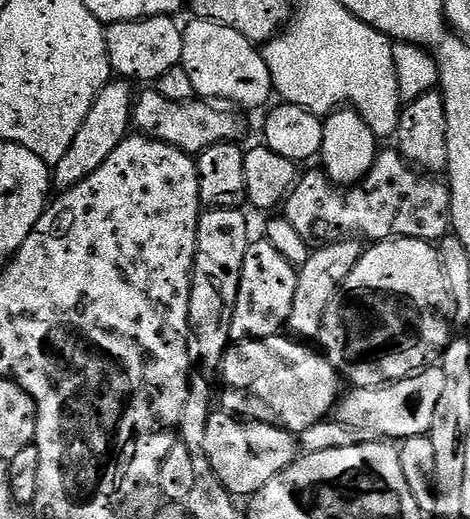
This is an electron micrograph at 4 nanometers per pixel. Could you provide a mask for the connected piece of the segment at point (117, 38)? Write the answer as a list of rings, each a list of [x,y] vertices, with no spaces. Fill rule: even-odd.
[[[155,16],[107,25],[104,37],[113,73],[129,82],[155,82],[166,70],[181,67],[184,29],[176,22],[171,16]]]

